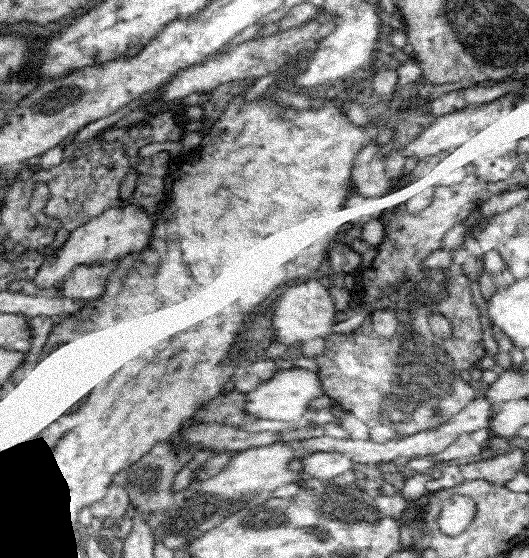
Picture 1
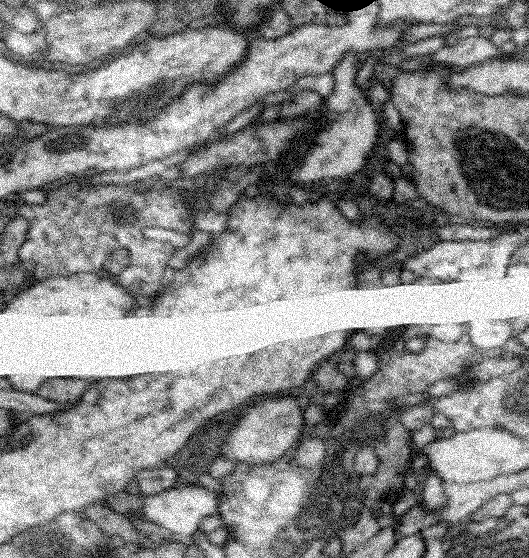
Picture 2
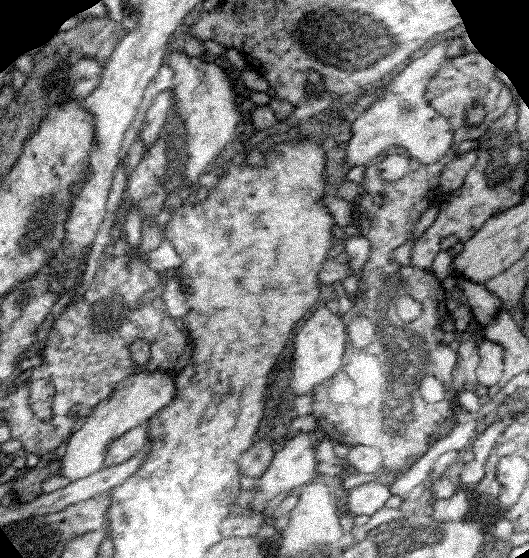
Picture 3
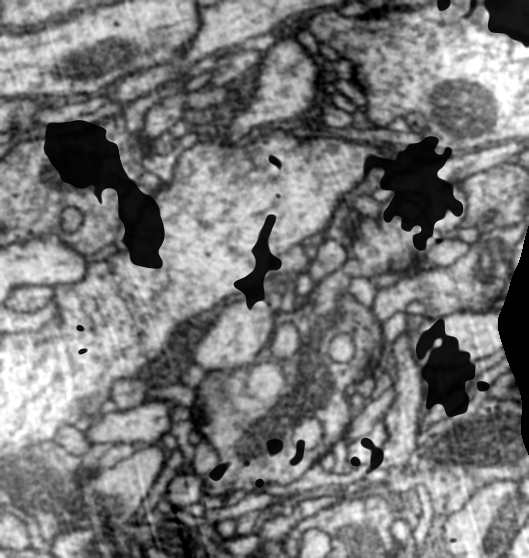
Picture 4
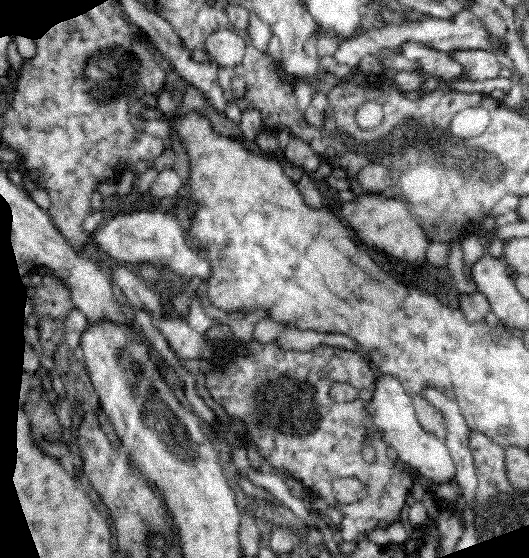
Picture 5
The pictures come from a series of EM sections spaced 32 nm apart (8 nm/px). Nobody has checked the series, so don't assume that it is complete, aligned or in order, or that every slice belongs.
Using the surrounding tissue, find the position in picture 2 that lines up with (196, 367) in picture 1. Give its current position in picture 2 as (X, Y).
(144, 456)

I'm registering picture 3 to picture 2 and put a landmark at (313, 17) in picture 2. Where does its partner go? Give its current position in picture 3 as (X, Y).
(113, 35)

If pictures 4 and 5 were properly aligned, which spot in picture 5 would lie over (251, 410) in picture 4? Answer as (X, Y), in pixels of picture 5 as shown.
(452, 183)

